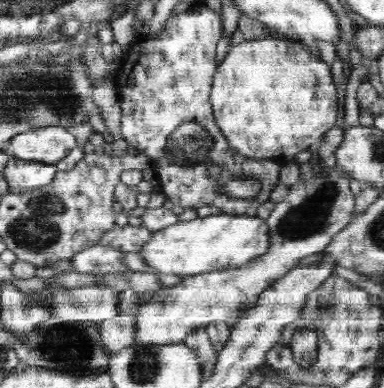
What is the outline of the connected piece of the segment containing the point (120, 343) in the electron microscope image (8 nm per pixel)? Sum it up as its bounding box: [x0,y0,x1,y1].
[99,313,134,353]

